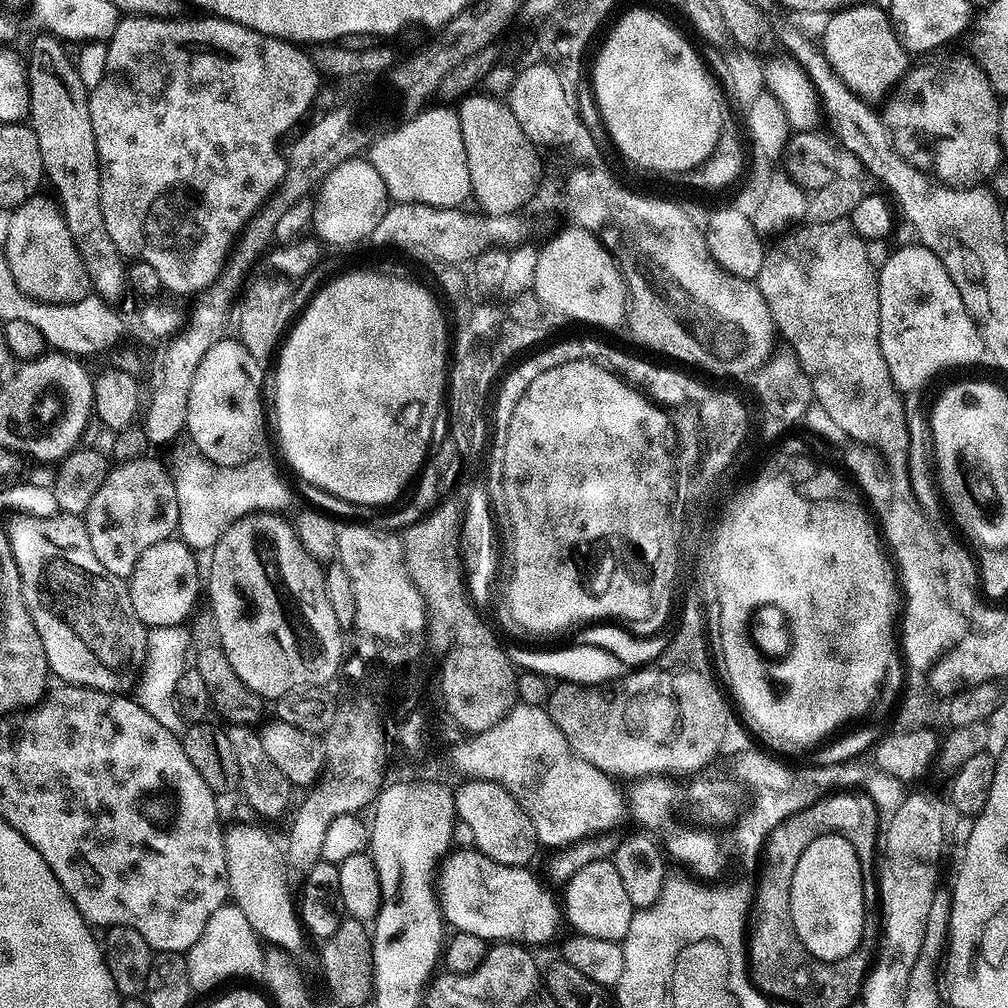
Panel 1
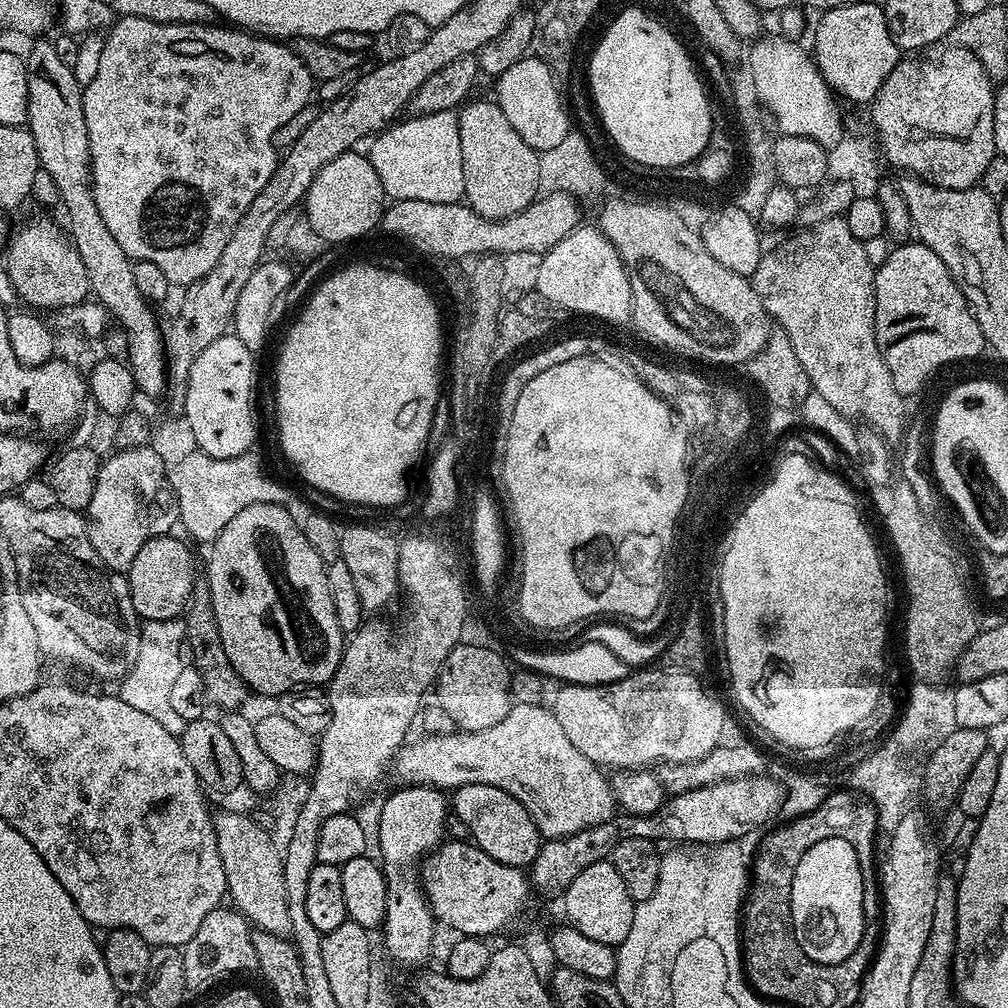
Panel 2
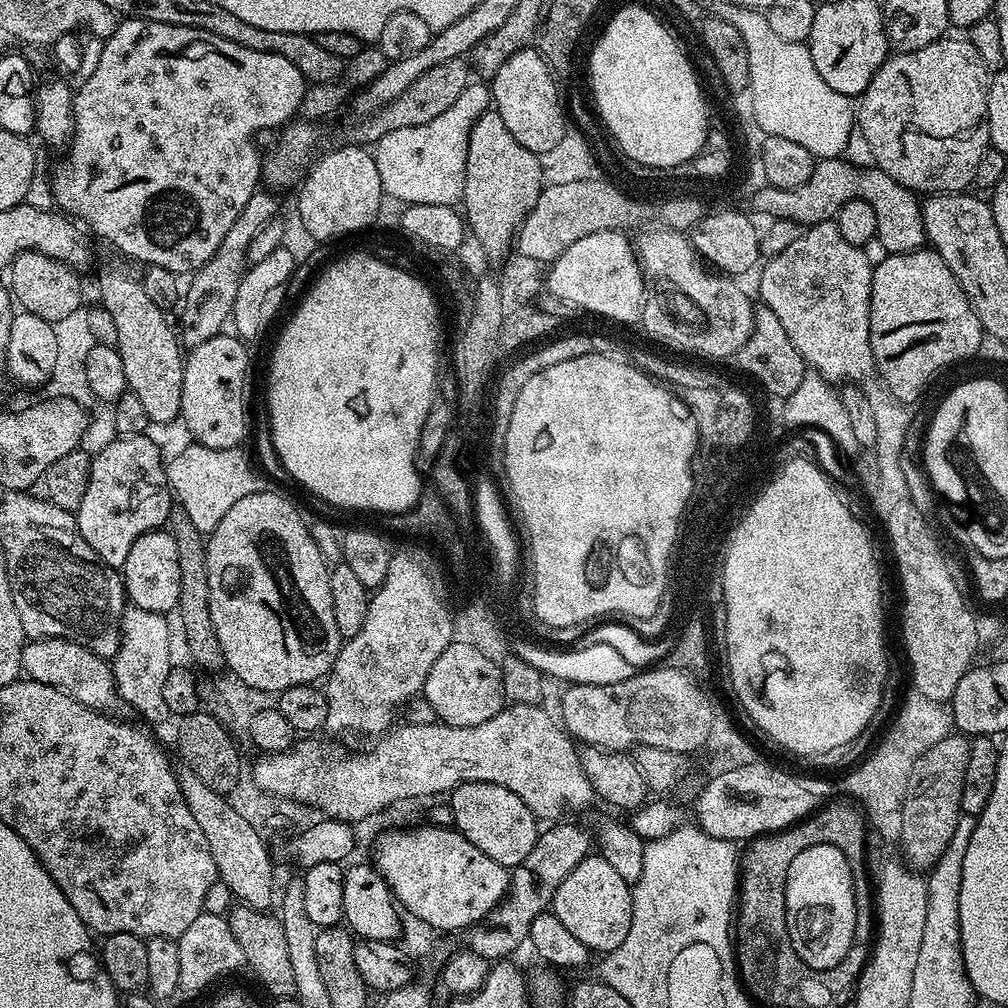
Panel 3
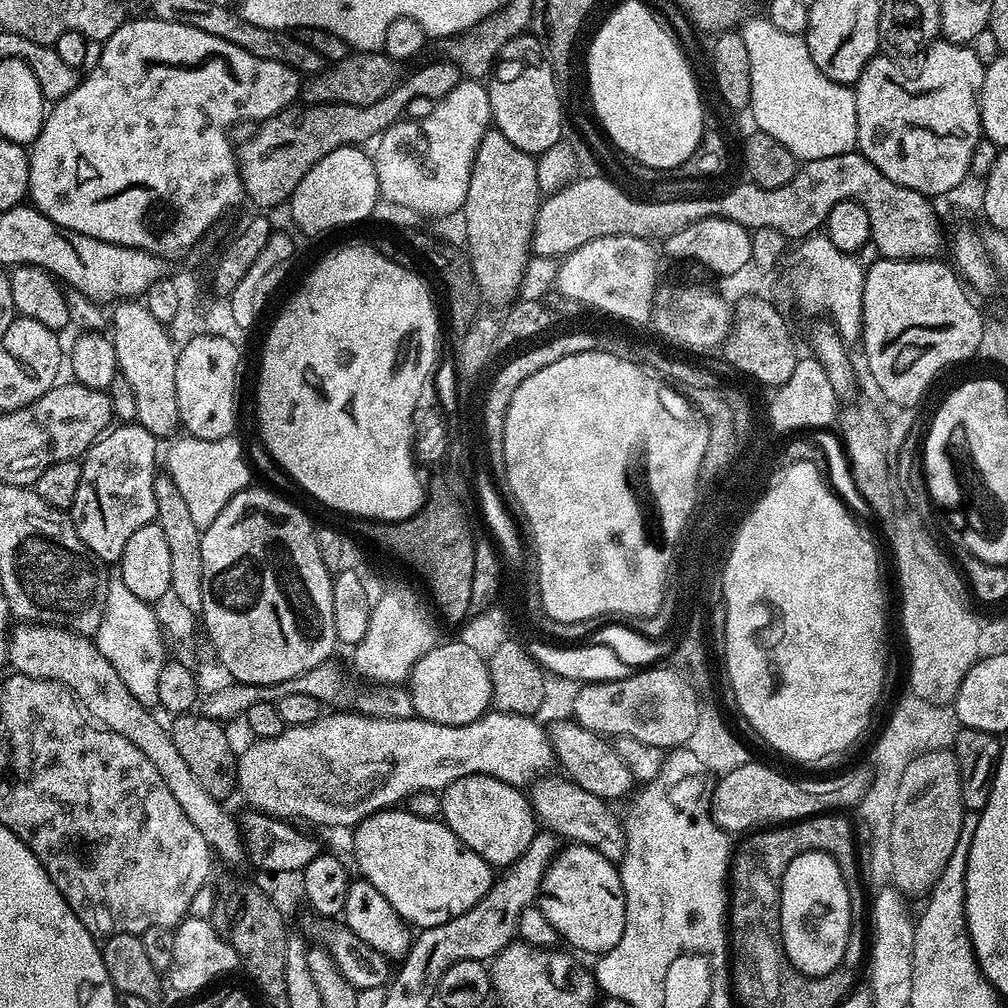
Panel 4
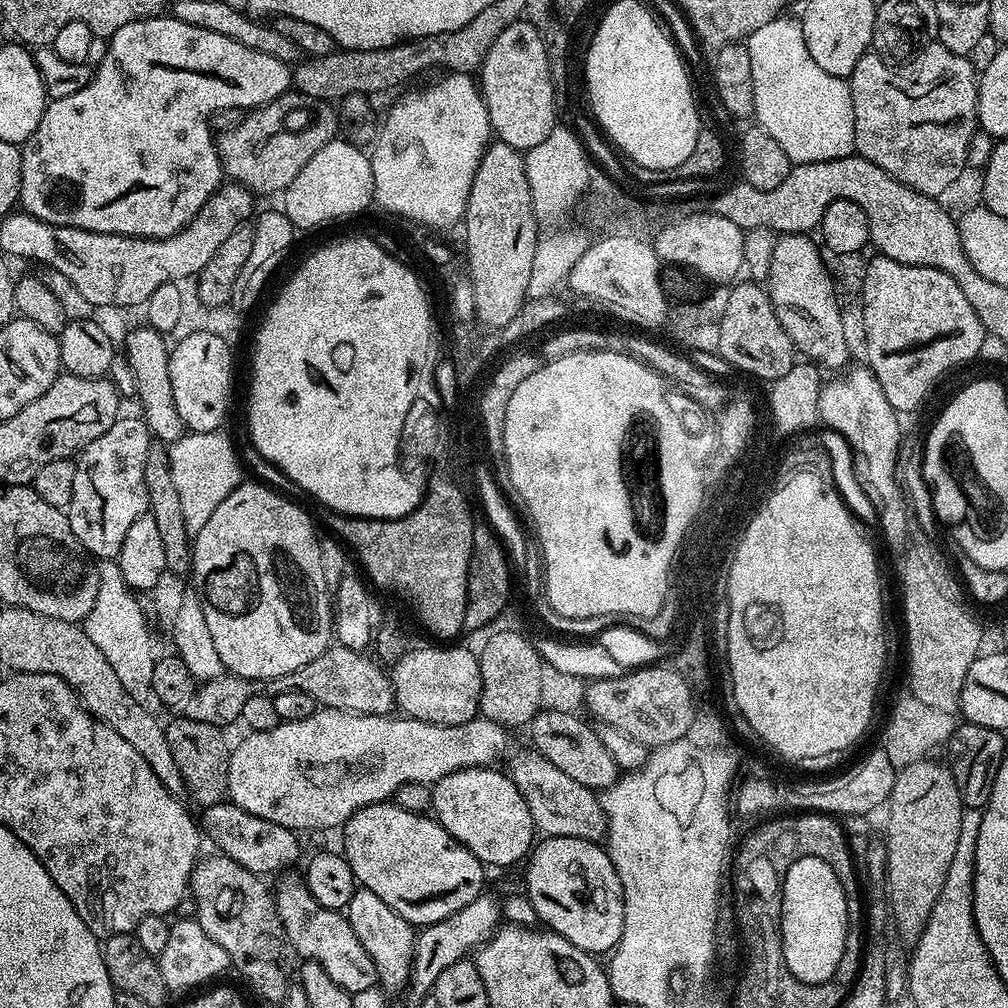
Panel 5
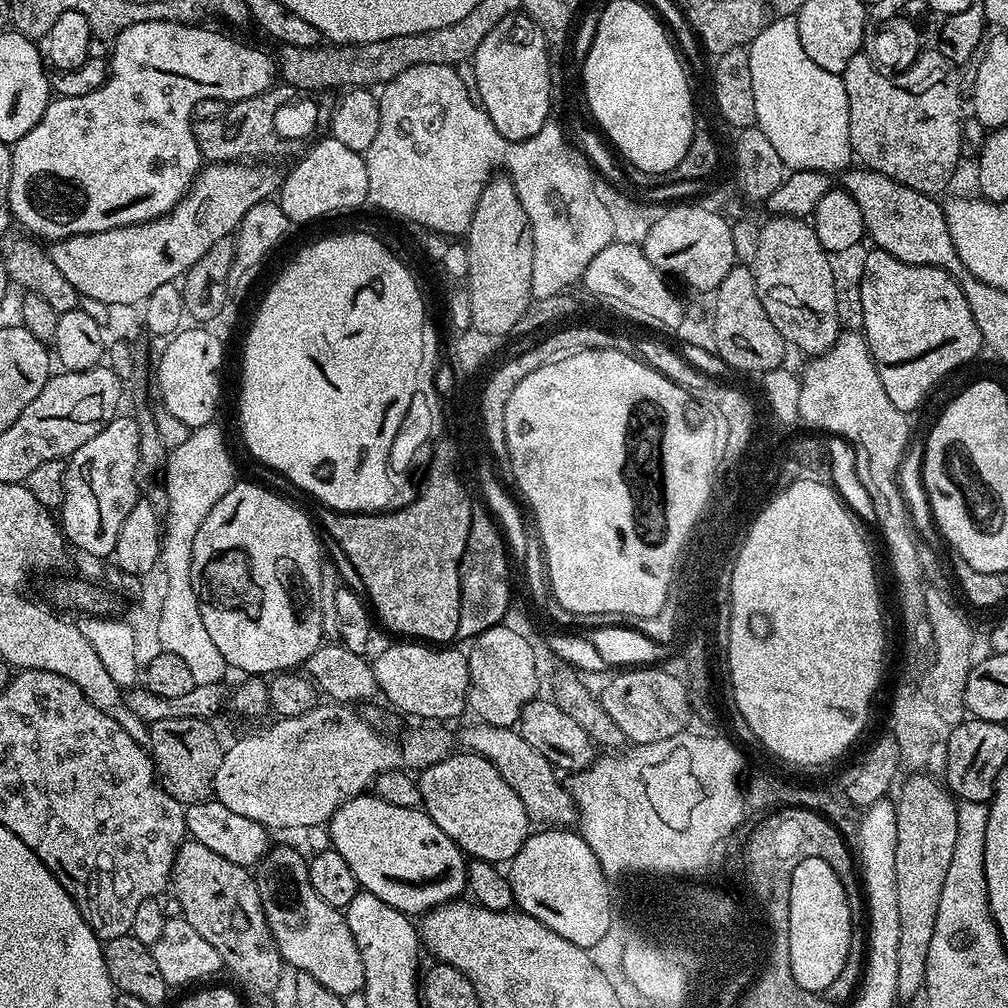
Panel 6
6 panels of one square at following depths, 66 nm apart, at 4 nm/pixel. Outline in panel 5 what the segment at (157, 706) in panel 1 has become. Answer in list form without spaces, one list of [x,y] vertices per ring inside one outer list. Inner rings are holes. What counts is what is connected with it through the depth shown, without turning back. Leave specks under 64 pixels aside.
[[[115,559],[101,560],[96,564],[98,570],[98,598],[95,599],[94,609],[82,621],[82,627],[87,637],[94,642],[94,646],[101,650],[106,657],[106,662],[113,667],[114,674],[121,680],[122,686],[131,697],[138,701],[143,701],[149,697],[153,682],[153,666],[155,664],[155,655],[152,656],[152,644],[148,634],[148,626],[144,612],[136,600],[137,595],[128,587],[125,579],[122,578],[121,568]]]

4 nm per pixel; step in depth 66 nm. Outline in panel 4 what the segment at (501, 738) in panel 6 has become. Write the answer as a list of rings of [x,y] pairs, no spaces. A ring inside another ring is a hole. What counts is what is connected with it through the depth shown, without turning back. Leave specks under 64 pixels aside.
[[[549,774],[531,785],[530,803],[537,821],[547,831],[555,832],[565,841],[598,850],[598,854],[602,854],[607,860],[623,861],[624,854],[628,851],[628,837],[624,835],[621,817],[612,813],[613,805],[582,789],[572,779],[560,778],[556,774]]]

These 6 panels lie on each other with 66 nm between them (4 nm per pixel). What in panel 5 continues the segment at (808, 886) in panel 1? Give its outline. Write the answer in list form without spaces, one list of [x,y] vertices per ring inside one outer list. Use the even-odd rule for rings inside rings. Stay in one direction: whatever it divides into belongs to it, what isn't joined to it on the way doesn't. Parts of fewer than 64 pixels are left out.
[[[817,856],[798,858],[798,862],[794,862],[790,870],[786,870],[782,886],[780,916],[782,955],[790,973],[804,983],[822,984],[833,979],[840,971],[840,963],[846,950],[847,918],[848,894],[828,861]]]

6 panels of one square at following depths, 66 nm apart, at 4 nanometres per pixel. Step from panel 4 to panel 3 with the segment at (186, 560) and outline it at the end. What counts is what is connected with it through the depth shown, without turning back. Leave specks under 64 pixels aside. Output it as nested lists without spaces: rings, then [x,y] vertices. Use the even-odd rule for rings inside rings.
[[[183,510],[173,511],[170,517],[170,531],[174,542],[178,542],[178,570],[180,571],[178,613],[180,612],[180,628],[184,631],[185,638],[188,639],[188,652],[192,655],[193,660],[191,663],[197,669],[209,668],[210,671],[216,672],[219,668],[223,669],[225,667],[225,662],[222,646],[218,642],[218,634],[214,634],[214,621],[210,619],[210,578],[208,577],[208,545],[206,536],[205,533],[196,529],[194,522],[190,522],[190,518]]]

